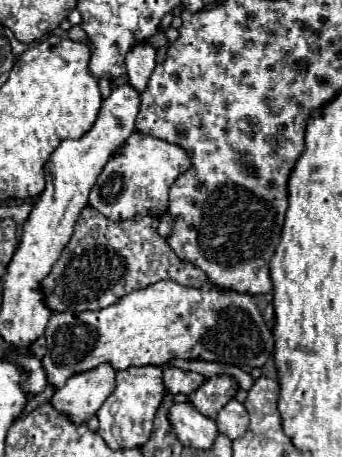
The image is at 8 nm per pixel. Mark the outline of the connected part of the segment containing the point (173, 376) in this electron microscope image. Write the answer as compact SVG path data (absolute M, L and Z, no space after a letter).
M167 366L163 372L163 382L165 382L165 390L171 394L179 394L179 392L191 394L205 382L205 376L197 372L185 372L185 370Z

